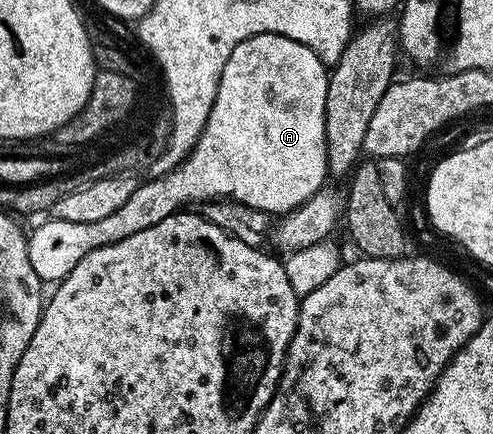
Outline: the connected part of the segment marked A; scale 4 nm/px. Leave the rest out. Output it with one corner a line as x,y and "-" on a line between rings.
269,32
250,36
250,40
242,40
242,44
230,52
226,68
222,68
206,128
202,128
202,136
198,141
192,143
188,157
179,159
175,168
167,174
153,177
153,182
141,181
134,196
130,196
130,200
126,200
118,212
103,220
73,224
70,220
49,217
48,222
34,227
28,234
30,268
34,268
41,283
59,284
65,276
74,272
74,264
78,264
82,256
94,252
94,248
118,244
118,240
126,240
126,236
134,236
134,232
142,232
142,228
154,228
154,224
166,220
166,216
177,213
181,208
191,207
188,206
191,202
207,204
213,200
231,200
270,216
283,216
298,208
310,200
310,196
318,193
325,185
324,178
329,177
326,156
326,92
329,73
329,67
324,66
310,48
286,36

